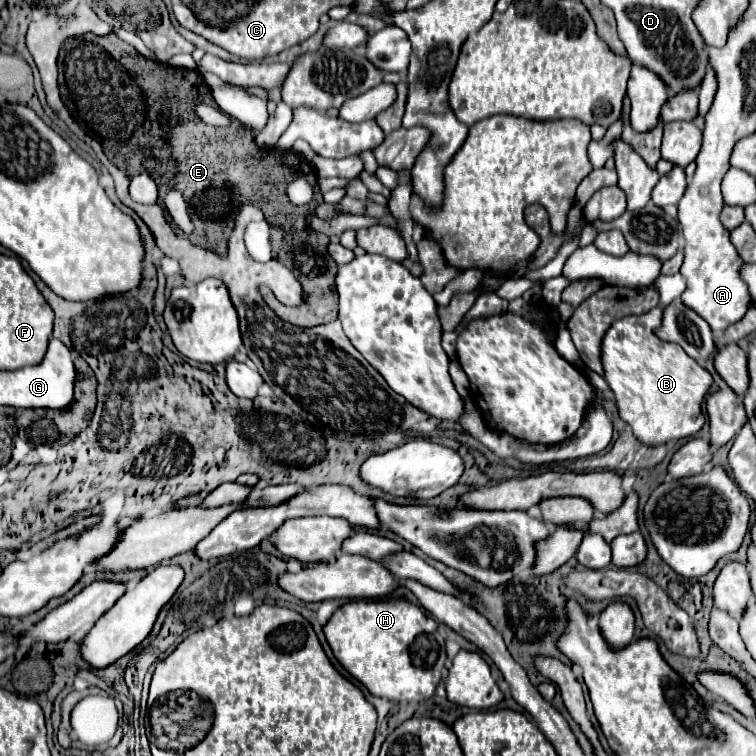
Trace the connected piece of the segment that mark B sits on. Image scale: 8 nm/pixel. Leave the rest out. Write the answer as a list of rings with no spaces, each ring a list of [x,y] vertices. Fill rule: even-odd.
[[[660,308],[616,320],[602,338],[604,380],[614,392],[618,414],[630,424],[636,438],[646,444],[662,444],[696,434],[704,426],[702,400],[712,386],[712,376],[686,356],[680,346],[662,342],[652,332],[660,326]]]

